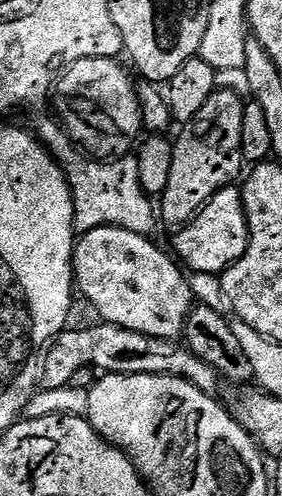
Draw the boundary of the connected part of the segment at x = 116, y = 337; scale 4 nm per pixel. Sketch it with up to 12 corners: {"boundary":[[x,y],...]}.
{"boundary":[[98,322],[67,330],[40,360],[60,390],[81,368],[180,376],[217,397],[220,377],[185,343]]}

